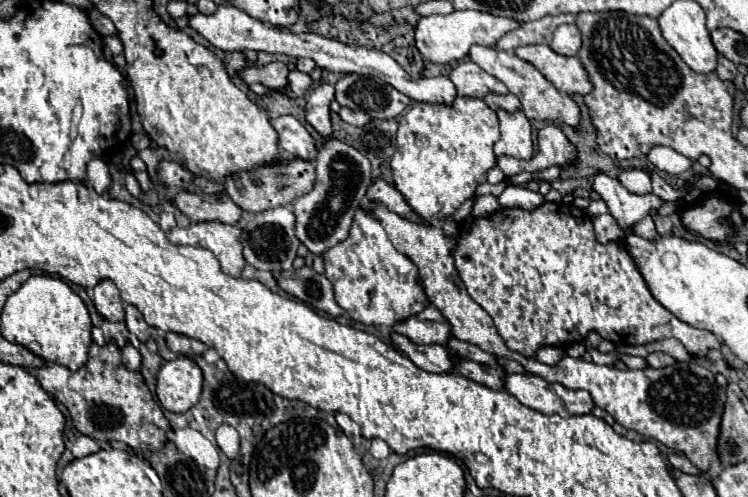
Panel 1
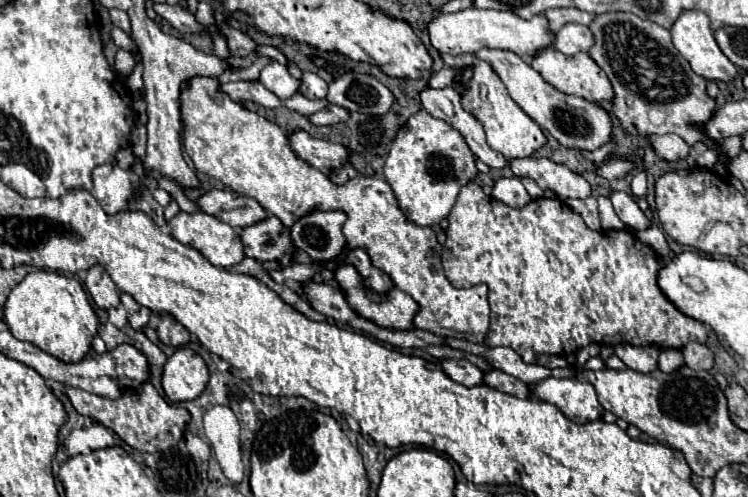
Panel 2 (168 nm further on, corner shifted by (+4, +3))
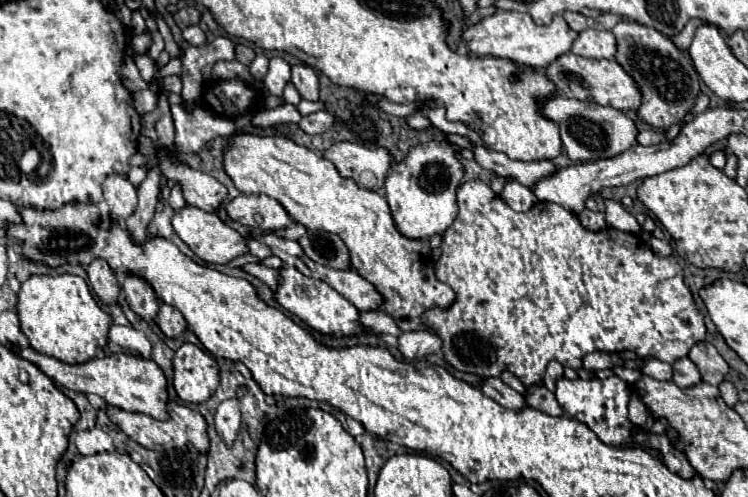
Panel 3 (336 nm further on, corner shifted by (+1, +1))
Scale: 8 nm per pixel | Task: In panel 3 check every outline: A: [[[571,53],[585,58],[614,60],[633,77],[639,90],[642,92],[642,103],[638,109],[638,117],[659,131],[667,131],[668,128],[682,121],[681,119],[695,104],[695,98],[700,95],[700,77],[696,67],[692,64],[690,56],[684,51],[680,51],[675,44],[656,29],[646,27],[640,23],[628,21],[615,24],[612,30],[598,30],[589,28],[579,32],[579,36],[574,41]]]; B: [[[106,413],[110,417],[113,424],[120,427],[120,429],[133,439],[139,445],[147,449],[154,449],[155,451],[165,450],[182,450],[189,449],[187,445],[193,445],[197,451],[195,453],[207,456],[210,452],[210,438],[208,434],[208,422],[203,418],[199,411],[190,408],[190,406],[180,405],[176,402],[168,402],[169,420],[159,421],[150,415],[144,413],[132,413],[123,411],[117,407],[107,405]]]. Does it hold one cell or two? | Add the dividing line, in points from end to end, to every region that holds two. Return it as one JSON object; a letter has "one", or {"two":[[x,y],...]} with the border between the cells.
{"A":{"two":[[612,30],[611,32],[617,44],[614,59]]},"B":"one"}

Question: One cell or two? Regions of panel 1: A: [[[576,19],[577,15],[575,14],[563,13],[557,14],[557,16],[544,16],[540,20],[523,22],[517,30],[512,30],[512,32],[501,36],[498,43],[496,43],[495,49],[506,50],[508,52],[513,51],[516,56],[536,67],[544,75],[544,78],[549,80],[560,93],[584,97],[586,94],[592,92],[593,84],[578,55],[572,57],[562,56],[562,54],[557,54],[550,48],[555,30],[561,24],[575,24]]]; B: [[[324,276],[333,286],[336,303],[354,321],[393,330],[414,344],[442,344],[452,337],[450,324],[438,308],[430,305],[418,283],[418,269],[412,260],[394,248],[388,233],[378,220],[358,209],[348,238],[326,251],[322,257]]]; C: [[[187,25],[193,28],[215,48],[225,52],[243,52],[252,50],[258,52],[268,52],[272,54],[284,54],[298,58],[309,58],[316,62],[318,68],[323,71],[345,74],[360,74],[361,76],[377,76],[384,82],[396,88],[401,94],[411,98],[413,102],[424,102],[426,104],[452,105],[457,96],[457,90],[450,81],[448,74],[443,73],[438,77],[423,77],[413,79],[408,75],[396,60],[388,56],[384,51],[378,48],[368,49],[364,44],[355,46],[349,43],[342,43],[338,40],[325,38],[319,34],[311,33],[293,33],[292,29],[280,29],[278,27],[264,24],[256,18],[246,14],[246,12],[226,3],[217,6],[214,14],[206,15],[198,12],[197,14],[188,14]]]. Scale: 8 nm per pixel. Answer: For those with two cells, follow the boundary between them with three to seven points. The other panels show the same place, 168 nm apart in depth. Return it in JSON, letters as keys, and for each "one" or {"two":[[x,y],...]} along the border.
{"A":{"two":[[549,45],[544,43],[524,44],[512,50]]},"B":{"two":[[429,305],[422,311],[401,319],[392,329]]},"C":"one"}

